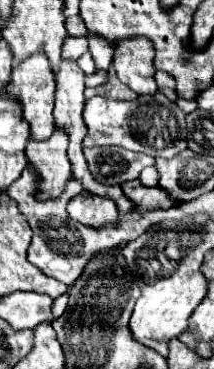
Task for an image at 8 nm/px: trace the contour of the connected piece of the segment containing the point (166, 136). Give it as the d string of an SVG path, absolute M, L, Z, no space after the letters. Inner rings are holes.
M163 93L139 97L135 101L113 101L105 97L91 97L85 103L83 119L87 125L87 135L83 145L87 147L117 145L151 157L175 157L187 149L185 113L177 107L177 103L169 101Z

